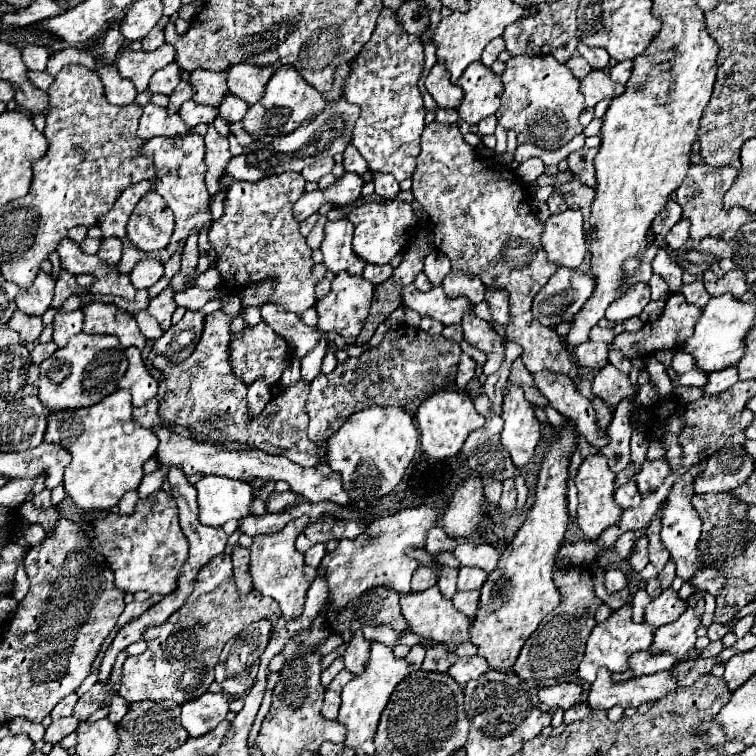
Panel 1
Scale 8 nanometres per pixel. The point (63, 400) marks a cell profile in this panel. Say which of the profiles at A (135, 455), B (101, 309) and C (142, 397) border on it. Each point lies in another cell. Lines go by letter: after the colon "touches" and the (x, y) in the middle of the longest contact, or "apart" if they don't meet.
A: touches (84, 407)
B: touches (106, 333)
C: touches (126, 367)

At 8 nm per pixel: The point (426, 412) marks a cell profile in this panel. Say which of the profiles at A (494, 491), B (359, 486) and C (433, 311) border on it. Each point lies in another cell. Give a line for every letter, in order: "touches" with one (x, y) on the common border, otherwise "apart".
A: apart
B: touches (418, 433)
C: apart

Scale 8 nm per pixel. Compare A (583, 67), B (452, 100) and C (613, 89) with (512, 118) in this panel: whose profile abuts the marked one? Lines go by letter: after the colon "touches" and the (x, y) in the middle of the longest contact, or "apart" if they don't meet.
A: touches (571, 72)
B: apart
C: touches (582, 94)

